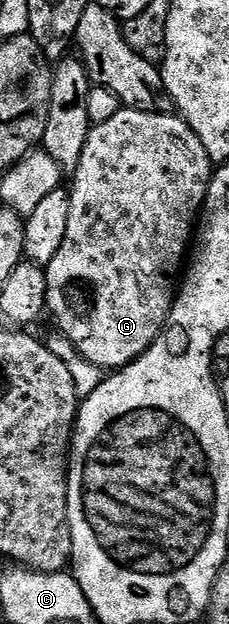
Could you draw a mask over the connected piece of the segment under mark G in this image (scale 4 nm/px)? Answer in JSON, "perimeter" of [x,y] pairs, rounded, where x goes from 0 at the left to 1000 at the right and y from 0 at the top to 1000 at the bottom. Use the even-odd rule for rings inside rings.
{"perimeter":[[[524,171],[520,179],[493,183],[493,189],[476,189],[476,196],[410,200],[397,213],[380,216],[371,240],[354,240],[354,253],[319,277],[328,290],[301,295],[310,322],[301,324],[301,362],[284,367],[284,388],[266,388],[266,401],[231,407],[231,420],[197,425],[197,434],[214,506],[258,518],[253,530],[288,538],[319,556],[406,587],[454,593],[515,593],[550,583],[572,583],[638,564],[642,556],[729,524],[747,487],[773,473],[773,450],[803,434],[808,418],[821,415],[825,399],[843,391],[843,373],[856,370],[886,329],[904,325],[904,300],[921,296],[926,280],[930,258],[913,253],[895,234],[878,234],[878,221],[843,215],[843,208],[777,183],[620,179]]]}

